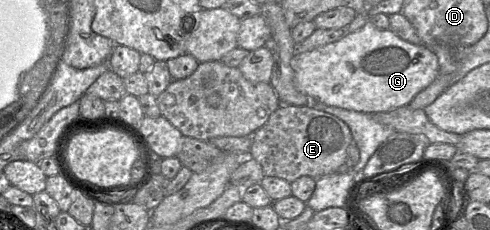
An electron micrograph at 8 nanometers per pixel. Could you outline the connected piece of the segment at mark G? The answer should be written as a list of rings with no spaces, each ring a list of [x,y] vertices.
[[[370,21],[338,41],[295,53],[291,67],[295,86],[310,99],[367,114],[409,105],[439,73],[438,58],[430,49],[401,39],[391,29],[379,29]]]

